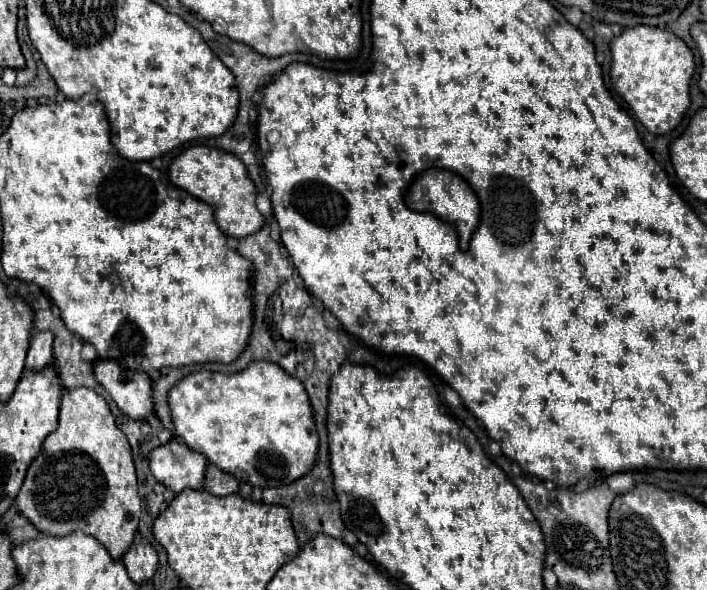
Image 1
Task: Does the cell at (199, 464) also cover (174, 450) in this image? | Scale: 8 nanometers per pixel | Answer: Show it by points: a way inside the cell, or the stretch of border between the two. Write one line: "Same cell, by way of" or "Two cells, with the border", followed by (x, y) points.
Same cell, by way of (188, 455)

